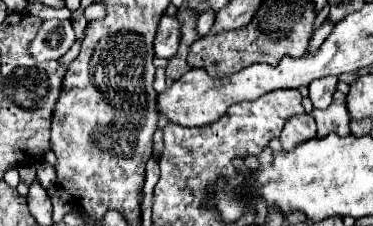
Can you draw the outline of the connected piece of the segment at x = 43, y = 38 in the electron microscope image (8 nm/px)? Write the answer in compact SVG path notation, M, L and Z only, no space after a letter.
M45 20L35 40L31 42L31 54L41 60L59 60L75 42L71 20Z

